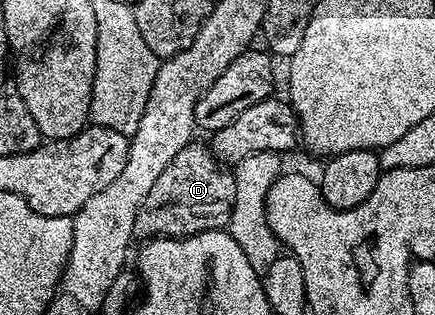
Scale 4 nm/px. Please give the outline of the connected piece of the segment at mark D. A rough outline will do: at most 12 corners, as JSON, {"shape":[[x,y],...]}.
{"shape":[[192,141],[155,179],[134,234],[225,229],[235,179]]}

